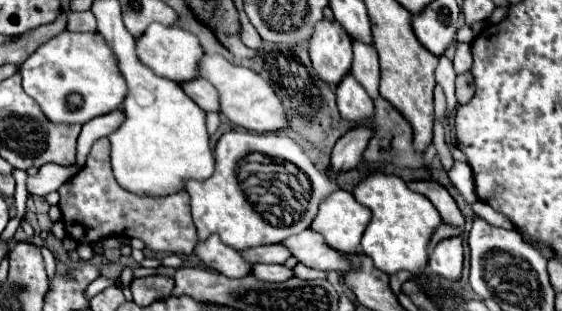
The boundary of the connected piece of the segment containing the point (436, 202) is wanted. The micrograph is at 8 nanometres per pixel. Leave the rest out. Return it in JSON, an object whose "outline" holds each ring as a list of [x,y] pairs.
{"outline":[[[410,181],[408,187],[416,193],[426,195],[432,201],[432,205],[438,209],[438,213],[442,215],[444,223],[450,223],[450,225],[456,225],[456,227],[464,225],[462,211],[458,209],[456,201],[446,191],[446,187],[442,187],[438,181]]]}

